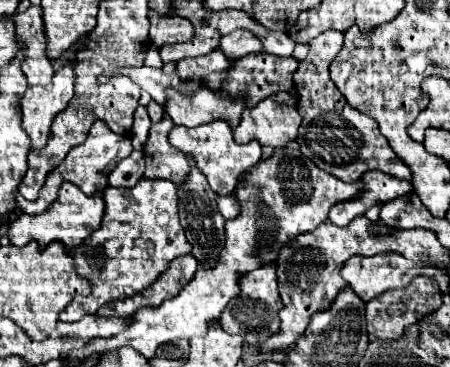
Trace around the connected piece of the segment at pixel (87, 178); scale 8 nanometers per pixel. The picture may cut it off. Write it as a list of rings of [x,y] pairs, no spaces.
[[[97,120],[97,122],[91,126],[91,132],[89,132],[87,140],[85,140],[81,146],[73,148],[73,150],[69,152],[69,156],[47,176],[47,182],[43,184],[43,188],[41,188],[37,200],[29,202],[29,200],[25,200],[25,198],[17,192],[17,208],[19,208],[21,212],[25,212],[25,214],[39,214],[39,212],[45,212],[45,208],[49,208],[49,204],[53,204],[53,200],[57,198],[57,190],[59,190],[59,186],[61,186],[63,182],[71,182],[71,184],[75,184],[77,188],[81,188],[87,196],[93,196],[95,192],[99,192],[99,190],[103,190],[103,188],[109,186],[109,184],[107,184],[107,176],[109,176],[111,170],[113,170],[123,158],[127,158],[131,152],[133,152],[133,146],[131,146],[129,136],[115,134],[115,132],[111,132],[111,130],[107,128],[105,122]]]

